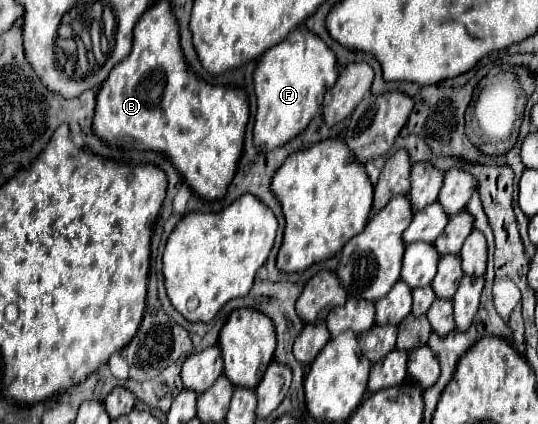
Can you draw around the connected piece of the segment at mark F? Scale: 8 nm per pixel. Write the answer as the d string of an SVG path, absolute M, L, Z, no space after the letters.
M295 29L287 39L259 59L253 73L257 117L253 141L259 151L271 151L295 139L323 105L323 95L337 81L335 53L311 31Z

